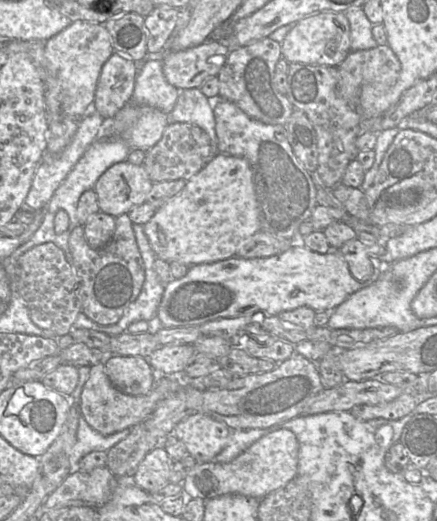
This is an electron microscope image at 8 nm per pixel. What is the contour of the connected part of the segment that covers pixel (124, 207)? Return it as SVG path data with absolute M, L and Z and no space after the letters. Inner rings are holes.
M126 160L118 162L109 167L93 187L99 211L114 217L128 213L146 202L153 184L142 165Z

